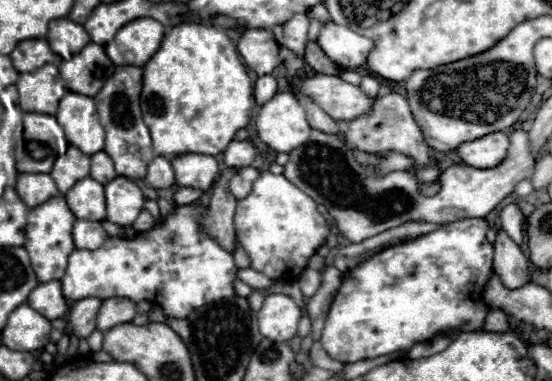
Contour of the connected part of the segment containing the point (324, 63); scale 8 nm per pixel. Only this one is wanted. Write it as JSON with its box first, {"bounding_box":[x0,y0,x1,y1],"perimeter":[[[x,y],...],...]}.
{"bounding_box":[304,32,340,76],"perimeter":[[[310,32],[310,42],[308,42],[308,46],[306,46],[304,60],[306,60],[306,64],[308,64],[314,72],[332,74],[332,76],[338,76],[338,74],[340,74],[340,68],[338,68],[338,66],[322,52],[322,48],[316,44],[316,32]]]}

